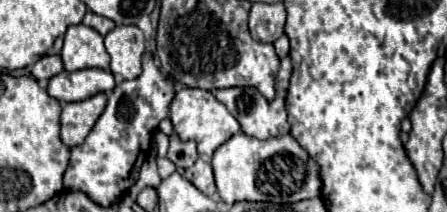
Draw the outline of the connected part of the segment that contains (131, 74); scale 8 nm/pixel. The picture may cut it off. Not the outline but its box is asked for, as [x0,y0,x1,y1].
[104,25,146,79]

